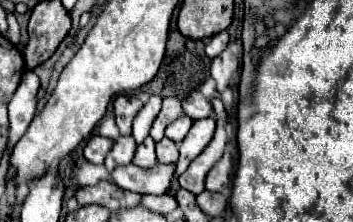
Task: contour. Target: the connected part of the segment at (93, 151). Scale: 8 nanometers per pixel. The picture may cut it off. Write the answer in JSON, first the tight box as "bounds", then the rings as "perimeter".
{"bounds":[84,136,112,164],"perimeter":[[[90,136],[90,140],[84,146],[84,158],[92,164],[104,164],[106,154],[112,148],[112,140],[110,138],[102,138],[102,136]]]}

